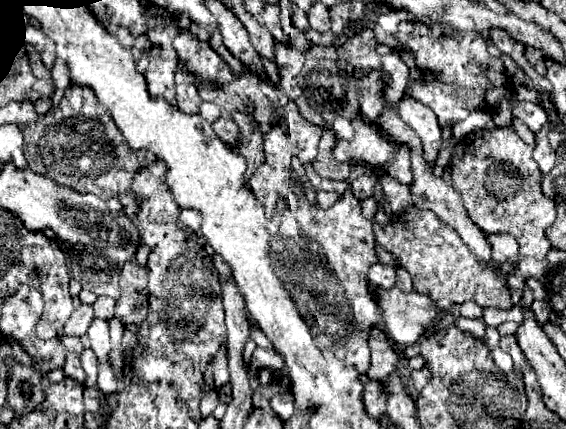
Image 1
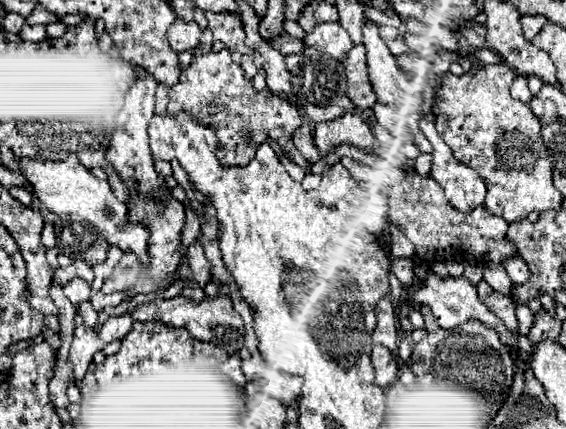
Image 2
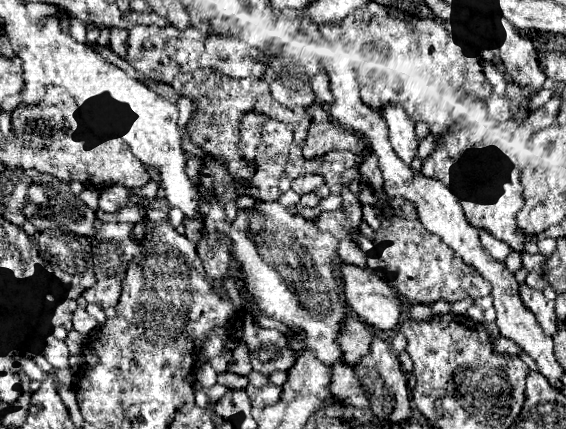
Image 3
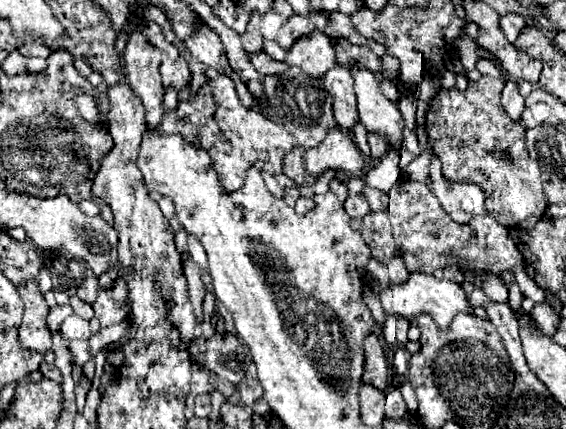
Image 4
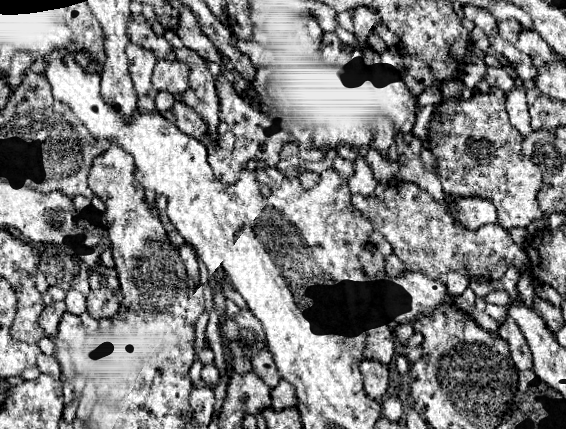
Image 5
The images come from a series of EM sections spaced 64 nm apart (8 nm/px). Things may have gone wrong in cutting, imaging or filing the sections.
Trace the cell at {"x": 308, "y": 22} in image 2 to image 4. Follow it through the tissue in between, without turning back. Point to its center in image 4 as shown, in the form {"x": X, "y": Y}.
{"x": 296, "y": 27}

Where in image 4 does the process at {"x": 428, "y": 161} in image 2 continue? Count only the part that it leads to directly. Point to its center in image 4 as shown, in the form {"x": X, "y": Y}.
{"x": 419, "y": 171}

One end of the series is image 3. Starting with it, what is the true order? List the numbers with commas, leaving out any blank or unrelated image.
3, 1, 5, 4, 2

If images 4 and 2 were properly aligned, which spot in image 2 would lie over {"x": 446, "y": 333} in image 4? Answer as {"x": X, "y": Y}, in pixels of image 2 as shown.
{"x": 447, "y": 325}

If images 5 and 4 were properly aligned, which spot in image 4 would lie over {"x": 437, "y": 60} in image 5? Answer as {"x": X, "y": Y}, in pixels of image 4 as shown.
{"x": 434, "y": 55}

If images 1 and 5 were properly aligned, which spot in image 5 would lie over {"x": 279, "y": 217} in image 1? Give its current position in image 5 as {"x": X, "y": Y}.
{"x": 241, "y": 200}

